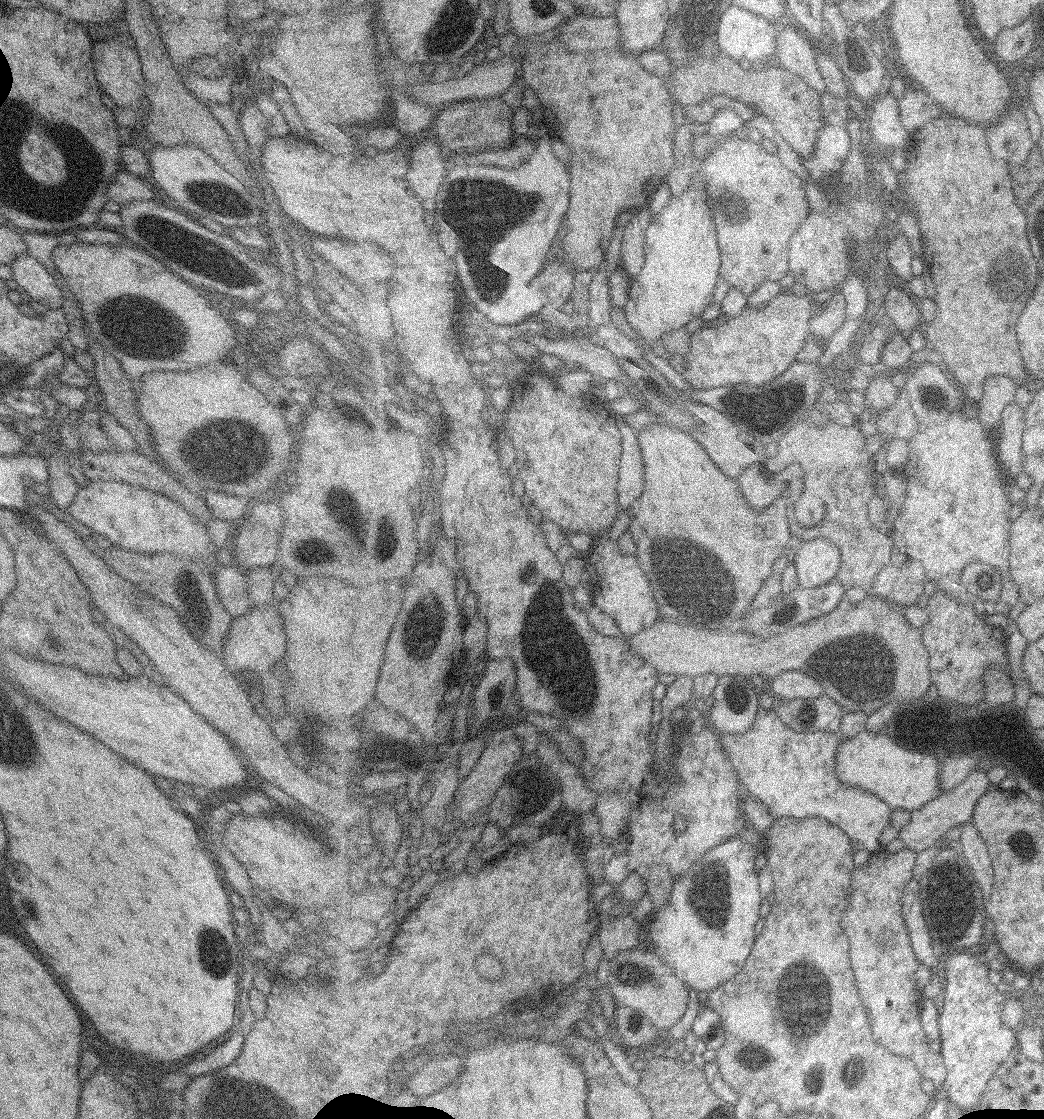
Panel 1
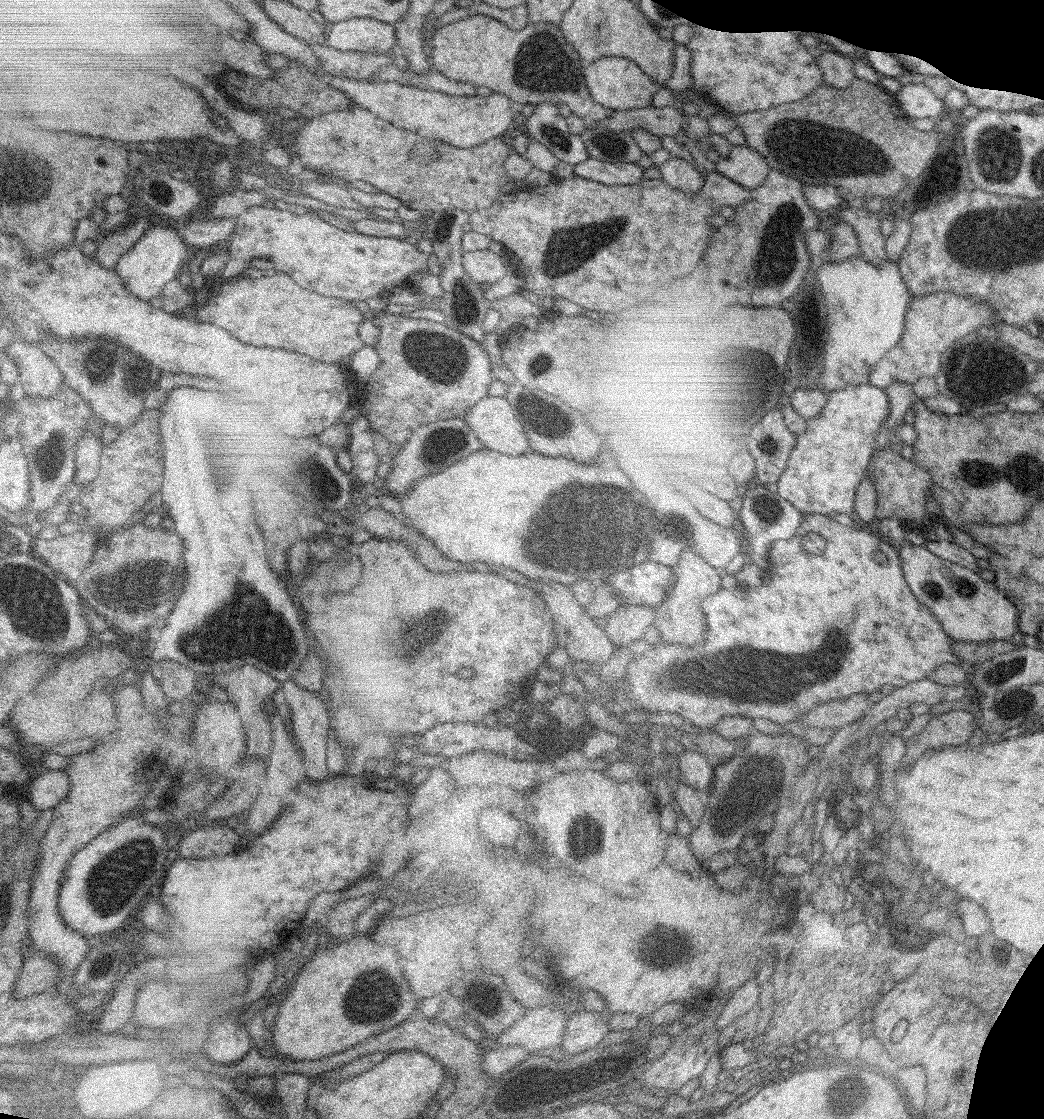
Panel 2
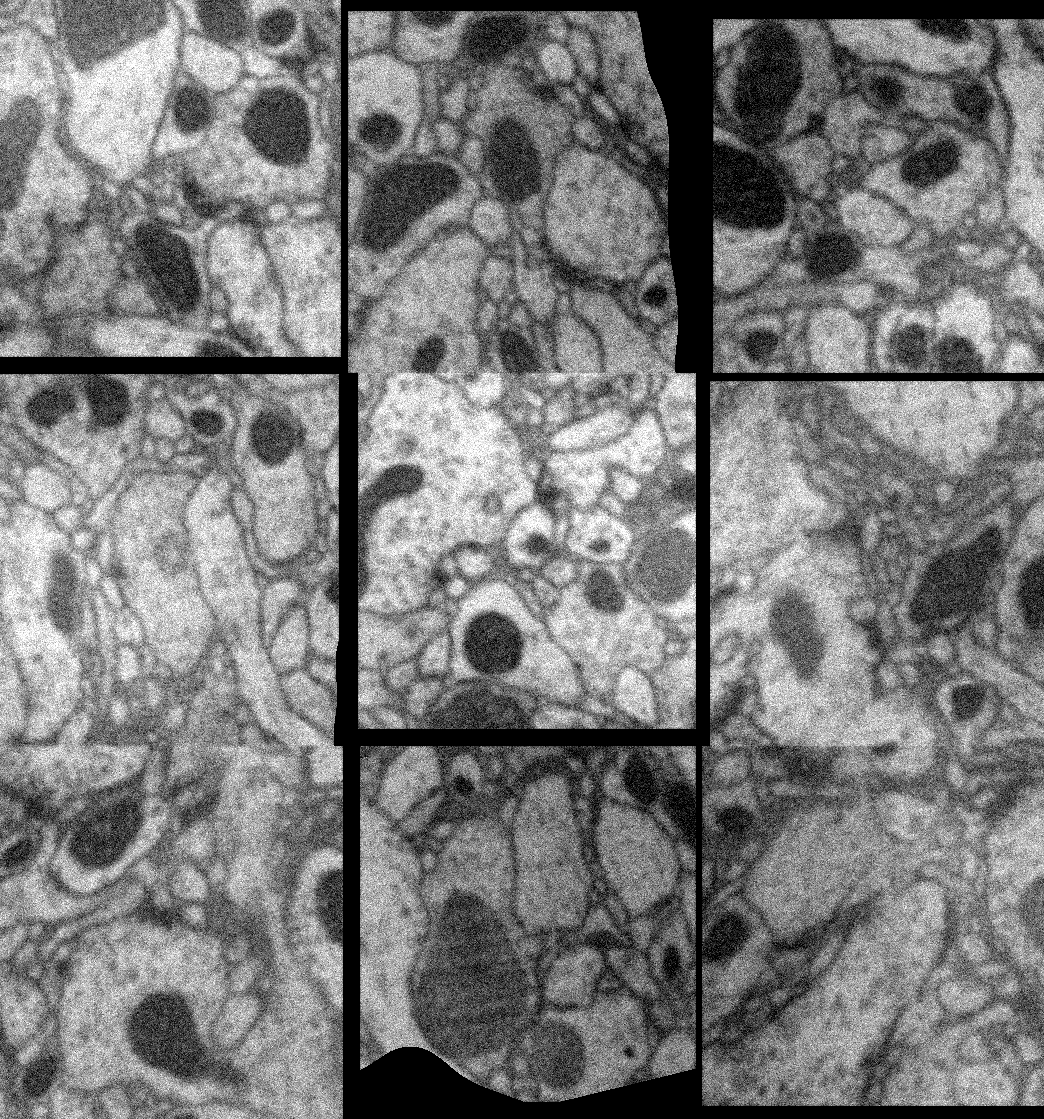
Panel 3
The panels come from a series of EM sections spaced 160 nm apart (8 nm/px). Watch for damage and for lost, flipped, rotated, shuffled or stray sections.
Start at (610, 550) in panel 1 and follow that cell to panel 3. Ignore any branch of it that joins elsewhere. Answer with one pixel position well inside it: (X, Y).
(435, 660)

